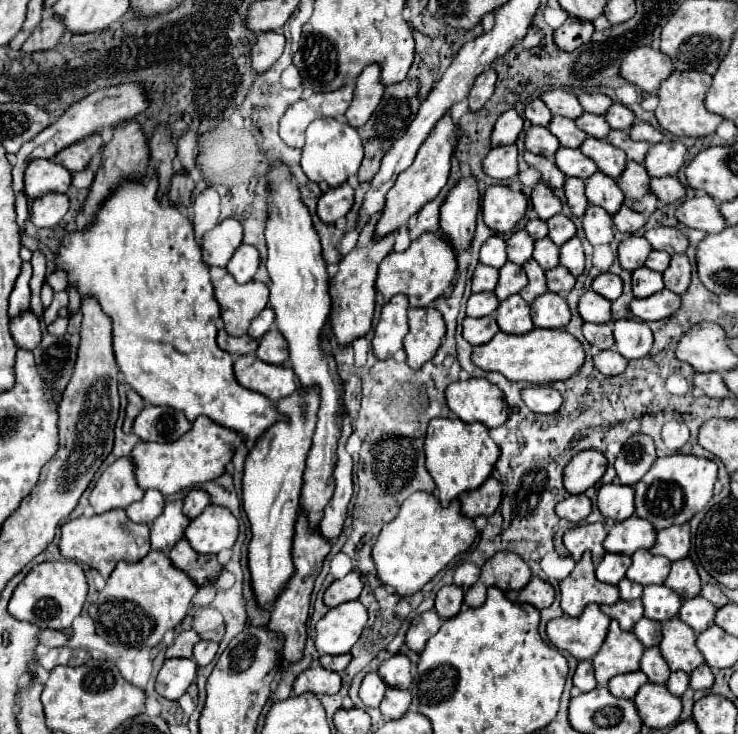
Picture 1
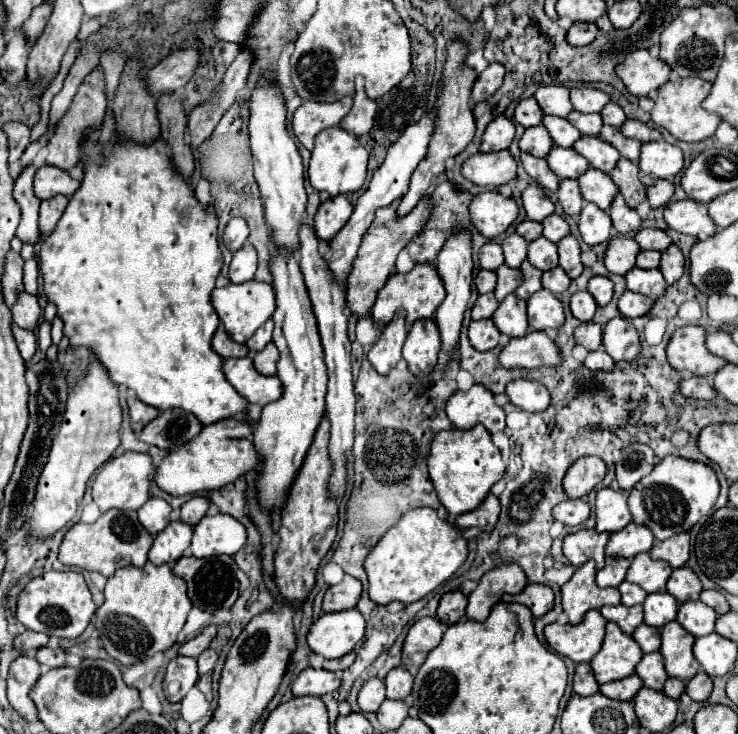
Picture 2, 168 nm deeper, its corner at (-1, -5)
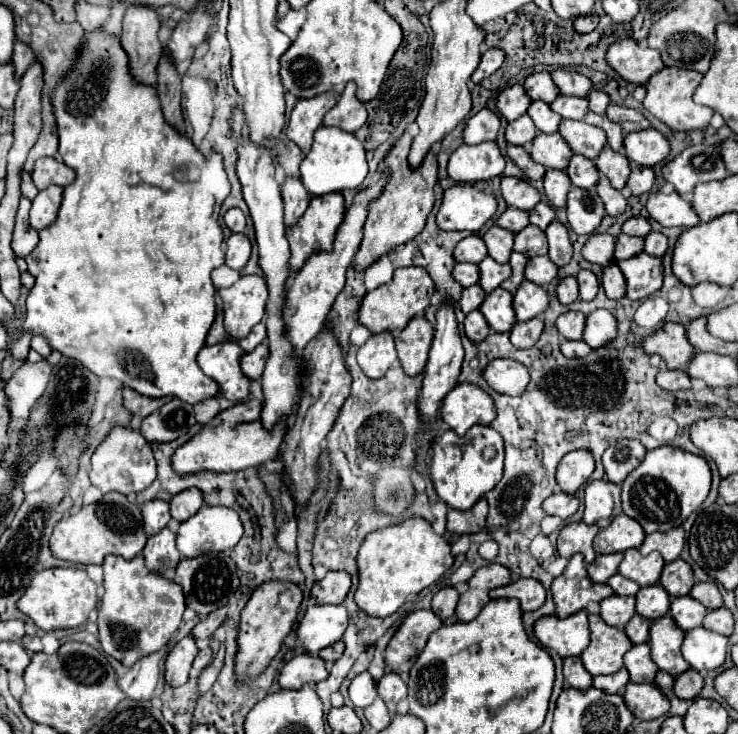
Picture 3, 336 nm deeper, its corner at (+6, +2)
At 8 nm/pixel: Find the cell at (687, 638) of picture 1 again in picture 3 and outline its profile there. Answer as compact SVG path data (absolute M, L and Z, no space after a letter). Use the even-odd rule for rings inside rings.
M664 615L652 621L648 643L652 647L654 663L662 671L674 677L690 669L690 665L684 661L680 653L682 639L684 639L684 633L678 629L678 625L674 625L674 621L670 621L670 615Z

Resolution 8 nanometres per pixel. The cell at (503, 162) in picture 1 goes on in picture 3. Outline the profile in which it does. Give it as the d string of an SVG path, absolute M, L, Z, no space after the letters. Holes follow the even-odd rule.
M478 143L478 145L460 145L450 161L448 175L458 183L476 183L488 181L504 171L504 157L496 143Z

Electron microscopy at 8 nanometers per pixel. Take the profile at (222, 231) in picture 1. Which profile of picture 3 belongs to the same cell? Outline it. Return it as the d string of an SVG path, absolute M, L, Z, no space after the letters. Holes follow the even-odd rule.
M228 209L226 215L224 215L224 221L234 233L242 233L244 227L246 227L246 217L240 209Z

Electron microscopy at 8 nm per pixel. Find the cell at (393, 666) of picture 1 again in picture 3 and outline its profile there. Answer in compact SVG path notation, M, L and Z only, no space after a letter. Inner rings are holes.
M386 673L386 675L378 681L376 689L378 689L378 697L386 703L390 715L396 715L396 705L398 705L398 701L408 695L408 687L406 687L406 683L402 681L402 677L396 675L396 673Z

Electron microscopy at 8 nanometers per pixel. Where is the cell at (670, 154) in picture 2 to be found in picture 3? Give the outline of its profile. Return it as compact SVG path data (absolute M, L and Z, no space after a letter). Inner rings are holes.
M648 127L644 131L624 135L624 153L630 161L638 165L654 167L656 163L662 163L668 157L670 145L660 131Z

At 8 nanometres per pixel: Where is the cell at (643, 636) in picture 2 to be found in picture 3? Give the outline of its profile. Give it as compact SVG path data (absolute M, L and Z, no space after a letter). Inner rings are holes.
M634 615L624 631L630 637L630 641L634 645L638 645L638 643L646 643L648 641L648 629L650 629L650 621L640 617L640 615Z

